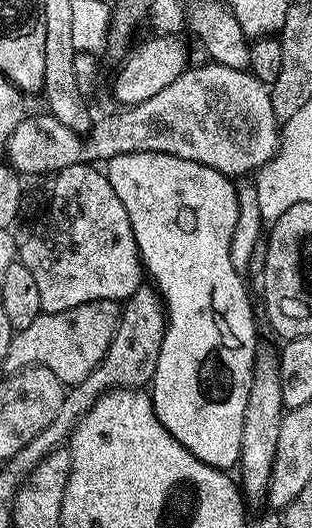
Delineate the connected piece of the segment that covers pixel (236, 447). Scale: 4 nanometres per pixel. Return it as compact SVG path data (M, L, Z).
M133 151L127 155L117 155L108 160L104 167L104 174L109 179L116 197L124 205L128 213L128 221L132 225L132 233L138 246L138 254L142 260L142 266L147 272L154 271L154 283L162 294L161 302L164 304L164 315L170 320L165 320L162 332L162 344L156 361L156 369L152 380L152 398L154 401L154 412L158 422L164 425L164 429L176 441L196 456L200 461L219 469L230 469L239 462L241 453L241 431L244 429L245 406L248 405L250 387L253 385L254 353L255 347L259 345L260 339L256 334L254 322L254 303L246 292L246 283L238 276L234 268L235 256L230 254L230 245L235 238L234 229L238 220L238 193L231 176L222 175L216 169L208 165L200 165L196 161L188 161L184 157L165 155L155 151Z

